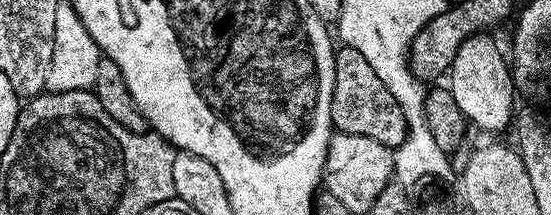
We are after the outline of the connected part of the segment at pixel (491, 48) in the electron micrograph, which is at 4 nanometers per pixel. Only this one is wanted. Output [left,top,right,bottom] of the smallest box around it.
[447,33,515,131]

